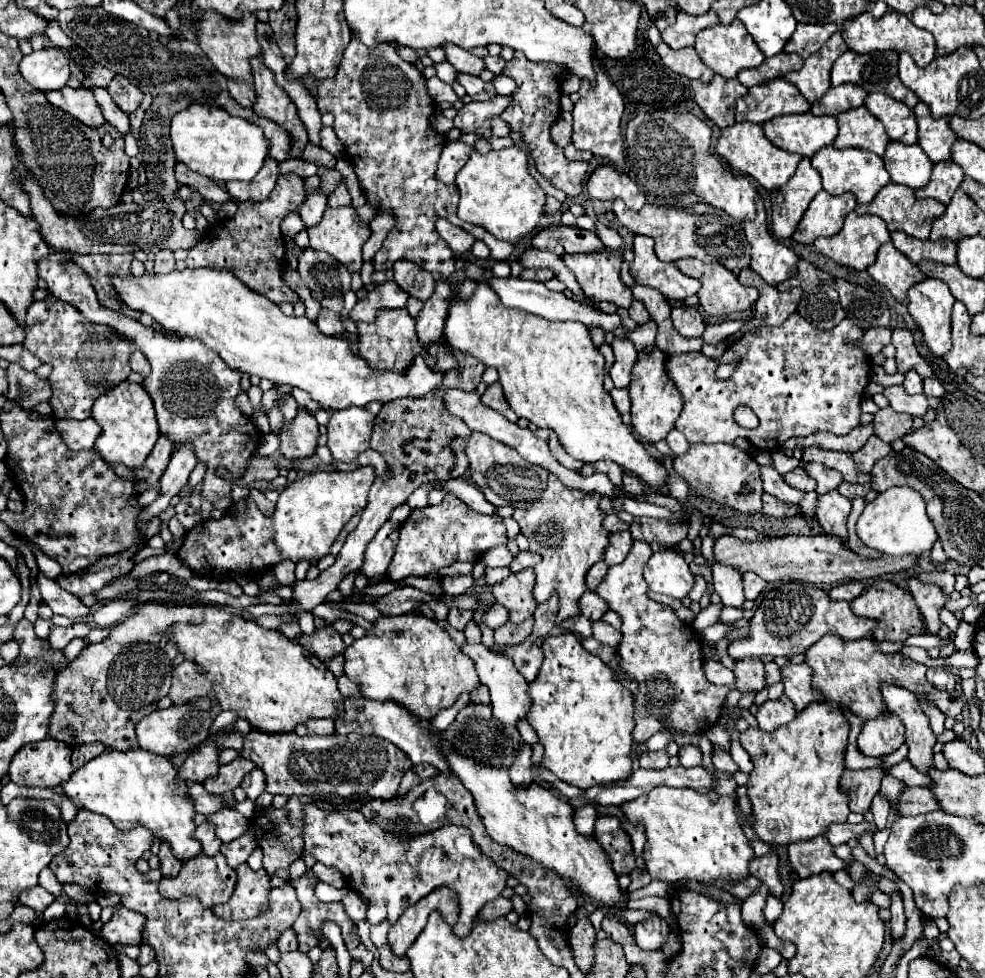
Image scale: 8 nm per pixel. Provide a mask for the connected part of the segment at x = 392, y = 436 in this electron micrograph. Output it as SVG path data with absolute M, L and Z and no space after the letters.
M435 392L435 396L423 396L423 398L399 398L393 402L387 402L381 412L375 416L375 428L371 436L371 448L377 450L389 464L393 476L391 478L377 478L369 490L367 506L361 512L359 526L347 536L339 558L331 568L319 574L319 578L313 580L301 580L295 582L295 602L285 602L295 612L297 610L313 610L317 604L325 602L325 596L329 592L337 590L339 582L353 570L359 570L363 564L363 554L367 544L373 540L377 530L389 520L389 514L393 508L403 504L407 496L419 488L423 482L431 480L447 480L447 478L461 478L467 468L469 460L465 454L467 440L471 436L471 430L459 420L457 416L451 416L443 410L441 392Z

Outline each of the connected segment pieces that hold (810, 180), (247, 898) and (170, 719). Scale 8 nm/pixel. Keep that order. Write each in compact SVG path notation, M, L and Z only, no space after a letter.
M803 158L793 178L785 186L771 192L771 222L777 238L793 236L799 220L817 192L821 192L821 176L811 166L811 160Z
M241 864L237 868L237 886L227 904L219 904L213 912L219 918L233 918L233 920L249 920L255 918L267 908L269 904L269 890L271 878L267 872L251 870L249 864Z
M191 704L169 706L165 710L155 710L153 714L145 716L137 726L137 738L139 738L141 748L169 758L173 754L179 754L179 752L193 748L193 744L201 744L209 732L211 724L213 724L213 720L207 710L199 710Z

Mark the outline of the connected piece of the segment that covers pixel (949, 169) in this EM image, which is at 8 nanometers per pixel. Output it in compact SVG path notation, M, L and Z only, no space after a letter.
M947 160L943 164L933 164L931 184L927 184L927 188L919 188L919 192L915 194L919 198L935 198L943 204L949 204L953 192L959 188L963 178L965 178L963 170L953 160Z

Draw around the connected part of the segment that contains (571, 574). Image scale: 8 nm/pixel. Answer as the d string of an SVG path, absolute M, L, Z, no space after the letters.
M549 484L543 498L525 510L515 510L513 518L521 526L521 534L529 540L529 550L541 554L541 562L533 568L537 574L533 596L543 604L555 592L559 596L557 624L579 616L579 598L587 590L585 574L589 568L603 560L609 544L609 532L603 528L603 514L599 510L599 494L583 494L563 484Z

